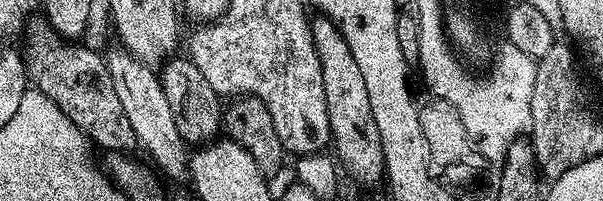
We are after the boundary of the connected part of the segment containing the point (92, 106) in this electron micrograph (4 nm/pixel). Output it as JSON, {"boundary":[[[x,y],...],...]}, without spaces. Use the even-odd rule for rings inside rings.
{"boundary":[[[46,18],[35,19],[24,32],[24,59],[29,83],[43,92],[99,149],[126,150],[136,144],[132,122],[120,106],[105,55],[85,48],[85,43],[63,40]]]}

